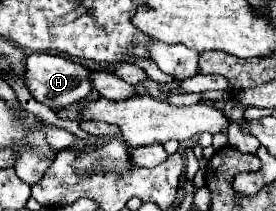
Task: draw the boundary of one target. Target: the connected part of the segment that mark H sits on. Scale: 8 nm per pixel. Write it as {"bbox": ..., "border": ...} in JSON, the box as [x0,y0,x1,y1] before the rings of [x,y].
{"bbox":[25,54,93,108],"border":[[[29,54],[27,58],[27,76],[25,76],[25,84],[31,92],[33,98],[37,98],[39,102],[47,104],[49,108],[65,108],[73,102],[79,102],[81,98],[85,98],[93,86],[91,86],[91,76],[93,70],[89,70],[87,66],[79,64],[79,62],[71,62],[69,58],[61,58],[55,54]]]}

